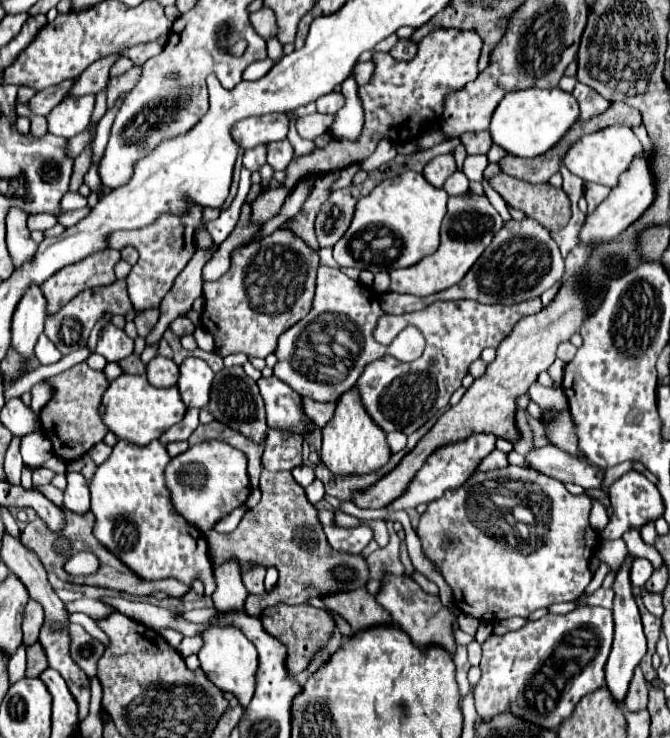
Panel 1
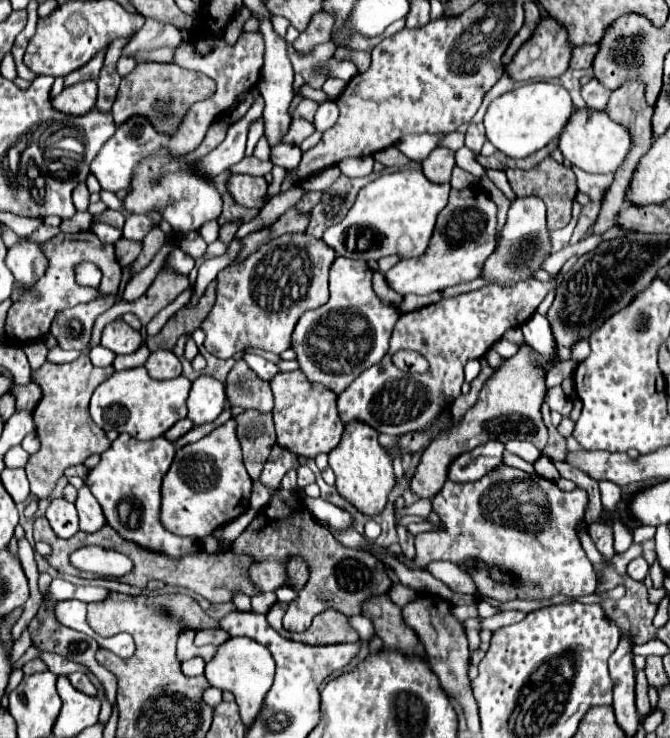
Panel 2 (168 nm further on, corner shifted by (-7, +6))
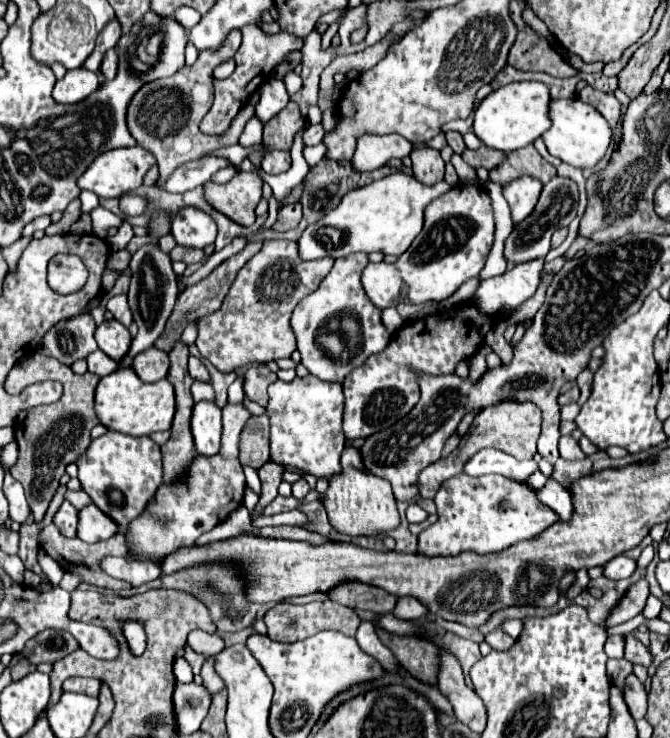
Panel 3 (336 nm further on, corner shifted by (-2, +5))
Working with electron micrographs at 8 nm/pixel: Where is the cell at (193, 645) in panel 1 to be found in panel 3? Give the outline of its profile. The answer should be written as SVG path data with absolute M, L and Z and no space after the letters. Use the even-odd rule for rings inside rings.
M194 630L188 636L188 646L204 656L216 656L224 650L224 640L218 634L208 634L202 630Z

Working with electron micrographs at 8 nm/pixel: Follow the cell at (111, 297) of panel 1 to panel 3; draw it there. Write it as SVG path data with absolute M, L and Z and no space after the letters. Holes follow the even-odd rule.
M90 314L62 320L46 332L40 352L60 360L66 366L72 366L76 360L82 360L98 350L94 330L96 324Z

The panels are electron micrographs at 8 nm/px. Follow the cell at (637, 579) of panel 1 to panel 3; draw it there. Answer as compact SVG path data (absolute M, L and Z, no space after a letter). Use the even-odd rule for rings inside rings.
M616 556L616 558L612 558L610 562L604 564L602 574L608 580L622 580L622 578L628 578L634 570L636 570L636 562L632 558L628 558L628 556Z

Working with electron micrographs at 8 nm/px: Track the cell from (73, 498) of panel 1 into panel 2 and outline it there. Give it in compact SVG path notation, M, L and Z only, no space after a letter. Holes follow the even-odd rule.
M83 485L79 489L75 507L79 511L79 519L81 519L81 529L83 531L93 533L93 531L97 531L99 527L105 525L105 515L101 511L101 505L97 503L97 499L93 497L93 493L91 493L91 489L87 485Z

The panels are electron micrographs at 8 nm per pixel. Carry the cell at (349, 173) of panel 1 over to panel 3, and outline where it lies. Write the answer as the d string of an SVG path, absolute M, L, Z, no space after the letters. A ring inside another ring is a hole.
M290 204L290 206L284 206L280 212L278 212L278 218L272 226L272 230L276 232L286 232L290 228L296 228L298 222L302 218L302 206L300 204Z

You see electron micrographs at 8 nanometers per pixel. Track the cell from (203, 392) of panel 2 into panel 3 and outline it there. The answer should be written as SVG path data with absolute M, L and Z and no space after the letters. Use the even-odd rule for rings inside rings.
M198 402L192 414L192 434L196 450L202 456L214 456L220 450L222 420L220 408L214 402Z

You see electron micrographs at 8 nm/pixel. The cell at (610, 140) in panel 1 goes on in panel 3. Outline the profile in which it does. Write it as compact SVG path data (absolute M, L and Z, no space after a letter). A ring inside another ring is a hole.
M550 98L550 122L552 126L542 134L542 140L548 152L562 162L576 168L594 168L596 162L606 154L612 130L596 108L582 104L578 98Z

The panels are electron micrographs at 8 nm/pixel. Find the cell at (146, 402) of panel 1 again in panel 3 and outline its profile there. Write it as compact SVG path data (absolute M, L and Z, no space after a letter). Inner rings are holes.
M120 368L106 378L100 378L94 408L100 424L108 430L118 430L130 436L148 436L152 432L170 430L174 418L174 386L166 378L146 384L132 368Z

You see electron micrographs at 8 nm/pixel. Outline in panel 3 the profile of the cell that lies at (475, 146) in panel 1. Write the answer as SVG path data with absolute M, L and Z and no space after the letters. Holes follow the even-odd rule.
M446 132L446 142L448 142L448 146L450 146L450 148L452 148L456 154L464 152L464 148L466 148L460 132Z

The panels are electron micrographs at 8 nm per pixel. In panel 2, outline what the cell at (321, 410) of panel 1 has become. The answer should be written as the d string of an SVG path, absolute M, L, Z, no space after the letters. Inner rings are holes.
M537 279L521 281L515 287L485 285L477 291L447 297L419 311L401 313L391 335L391 347L381 363L371 367L371 371L363 371L363 375L359 375L347 391L337 395L339 417L343 423L359 419L375 427L379 433L397 437L409 431L427 431L443 409L443 403L455 401L461 395L465 363L481 359L491 345L505 335L505 331L521 327L527 319L531 319L551 287L555 287L555 281L541 283ZM399 349L421 353L431 363L429 371L411 375L399 371L391 361L393 353Z

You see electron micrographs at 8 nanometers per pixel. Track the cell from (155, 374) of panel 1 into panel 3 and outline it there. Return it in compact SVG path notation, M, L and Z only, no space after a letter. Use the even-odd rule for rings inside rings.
M152 346L152 348L140 352L138 356L134 356L130 366L134 368L134 372L138 374L138 378L142 382L158 382L158 380L166 378L170 362L168 362L166 352Z

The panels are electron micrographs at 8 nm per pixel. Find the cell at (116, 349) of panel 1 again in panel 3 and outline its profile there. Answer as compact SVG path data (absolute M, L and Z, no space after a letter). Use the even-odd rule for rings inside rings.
M108 320L108 322L102 322L98 328L96 328L96 342L98 342L98 348L108 354L112 360L120 362L126 354L128 354L128 348L130 348L130 332L126 326L122 326L118 320Z

